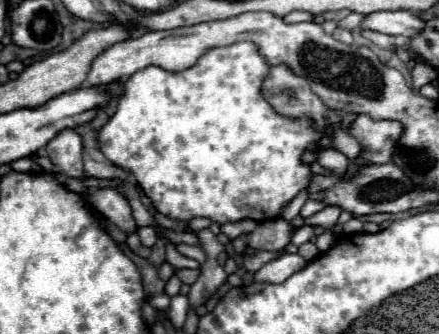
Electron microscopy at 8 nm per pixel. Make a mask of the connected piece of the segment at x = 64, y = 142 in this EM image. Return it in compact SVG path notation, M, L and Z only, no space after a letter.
M65 129L47 145L57 171L67 177L83 177L83 141L73 129Z

